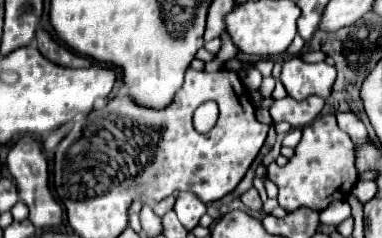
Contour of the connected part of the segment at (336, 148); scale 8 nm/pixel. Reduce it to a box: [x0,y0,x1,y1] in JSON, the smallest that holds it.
[267,115,359,213]

